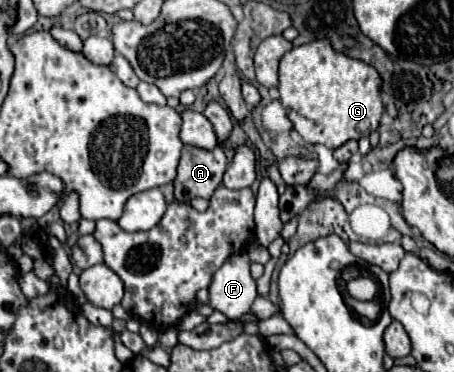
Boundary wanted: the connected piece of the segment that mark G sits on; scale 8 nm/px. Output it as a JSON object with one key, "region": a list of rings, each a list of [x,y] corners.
{"region":[[[328,38],[286,52],[280,60],[278,74],[280,102],[288,108],[294,130],[308,144],[324,144],[334,150],[348,140],[358,140],[378,130],[386,110],[380,94],[382,76],[374,66],[332,50]]]}

